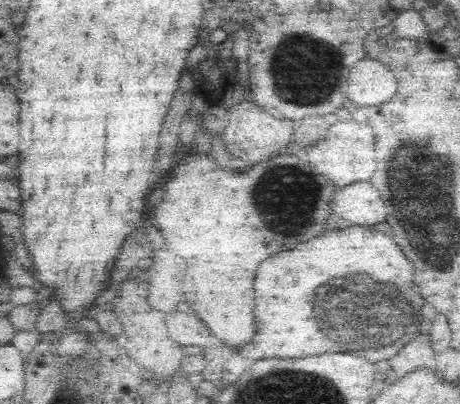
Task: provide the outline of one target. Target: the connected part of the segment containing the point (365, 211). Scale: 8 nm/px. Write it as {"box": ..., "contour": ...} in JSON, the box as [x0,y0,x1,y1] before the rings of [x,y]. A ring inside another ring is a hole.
{"box":[333,184,387,226],"contour":[[[353,184],[337,192],[339,196],[333,202],[333,210],[345,220],[351,220],[359,226],[375,226],[387,220],[385,200],[381,192],[371,184]]]}

